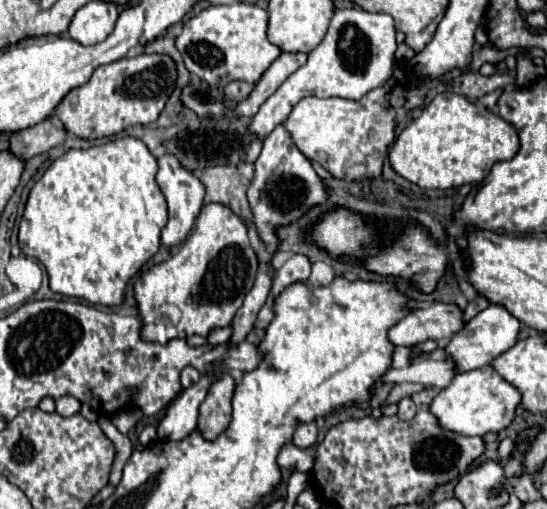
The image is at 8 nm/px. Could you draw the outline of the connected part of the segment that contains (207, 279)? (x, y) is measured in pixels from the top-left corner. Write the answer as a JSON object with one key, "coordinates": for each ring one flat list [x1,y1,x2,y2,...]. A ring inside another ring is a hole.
{"coordinates":[[205,204,197,218,197,226,185,240,185,244,177,248,177,252,173,252,169,260,153,266,135,282,135,298,143,322,141,336,151,342,167,344,167,340,171,338,187,338,187,334,195,332,207,336,213,328,229,326,237,308,243,304,247,290,251,290,251,284,255,282,255,272,257,256,251,248,247,226,243,224,243,220,223,204]]}

